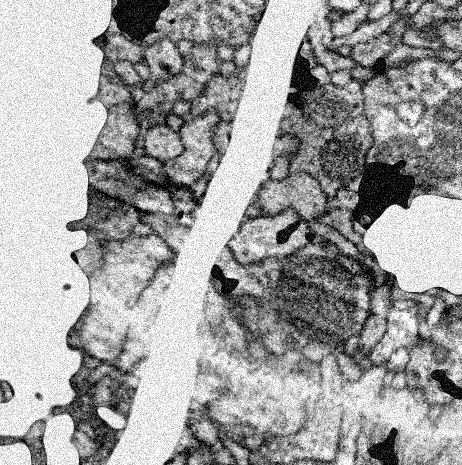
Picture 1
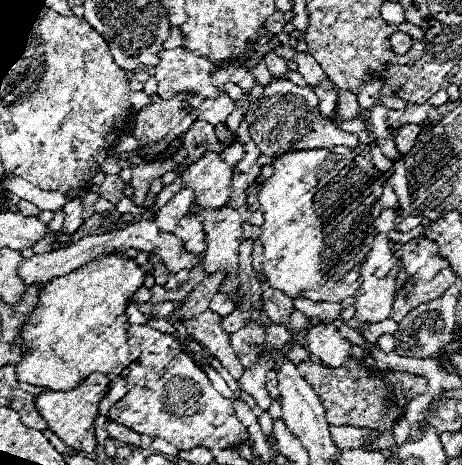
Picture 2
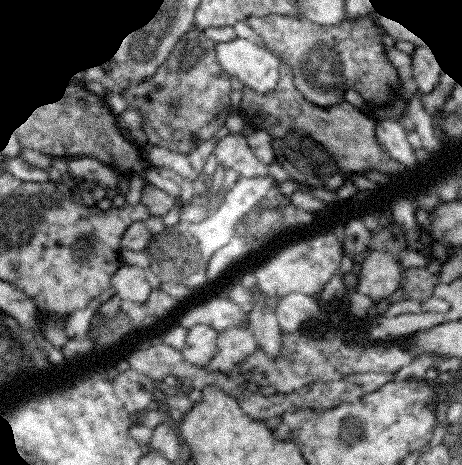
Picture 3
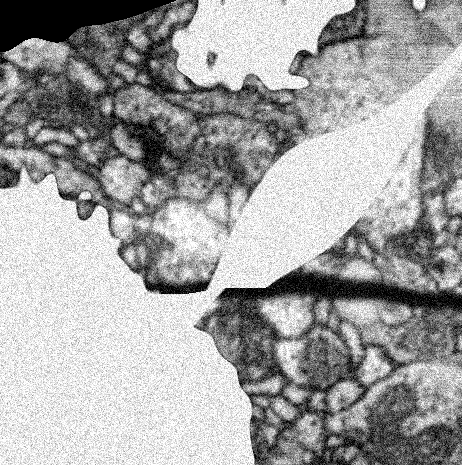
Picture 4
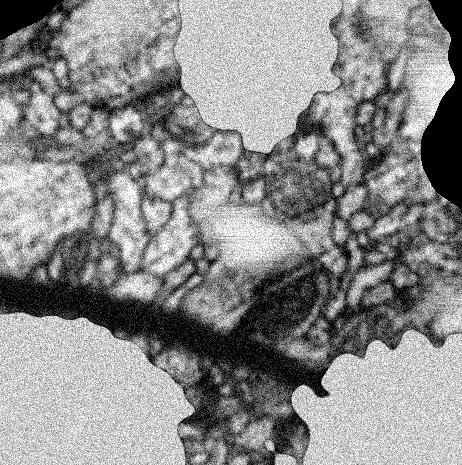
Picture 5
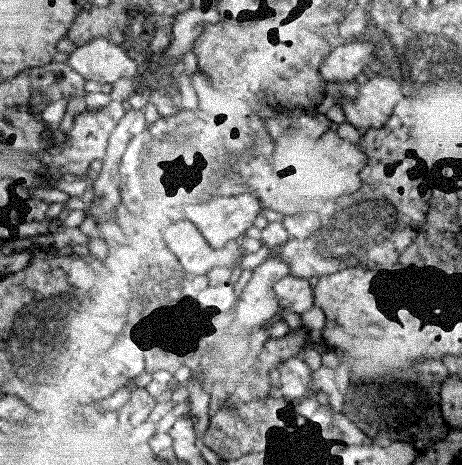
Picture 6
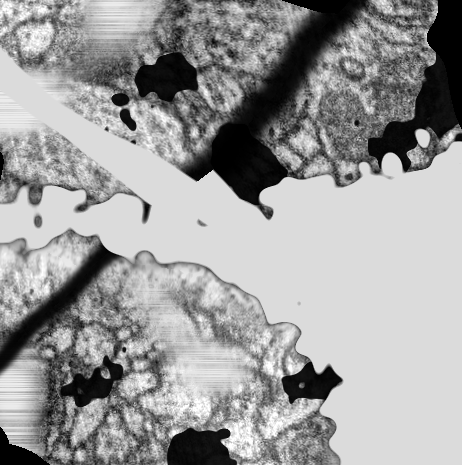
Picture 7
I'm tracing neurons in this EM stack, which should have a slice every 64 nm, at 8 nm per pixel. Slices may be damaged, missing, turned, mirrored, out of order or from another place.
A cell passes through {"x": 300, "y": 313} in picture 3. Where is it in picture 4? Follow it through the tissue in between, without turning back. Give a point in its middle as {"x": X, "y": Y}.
{"x": 217, "y": 207}

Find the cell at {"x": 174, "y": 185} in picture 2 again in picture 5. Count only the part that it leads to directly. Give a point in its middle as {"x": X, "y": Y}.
{"x": 197, "y": 172}

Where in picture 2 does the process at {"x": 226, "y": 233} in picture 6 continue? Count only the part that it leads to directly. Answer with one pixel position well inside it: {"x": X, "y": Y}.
{"x": 320, "y": 206}

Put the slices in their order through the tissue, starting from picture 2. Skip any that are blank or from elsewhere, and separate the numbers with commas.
2, 5, 3, 4, 7, 1, 6

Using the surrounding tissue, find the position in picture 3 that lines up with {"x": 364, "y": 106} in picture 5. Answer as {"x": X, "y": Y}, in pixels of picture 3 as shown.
{"x": 80, "y": 207}

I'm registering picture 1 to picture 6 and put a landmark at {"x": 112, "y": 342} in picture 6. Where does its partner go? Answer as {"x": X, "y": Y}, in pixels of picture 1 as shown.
{"x": 394, "y": 110}

